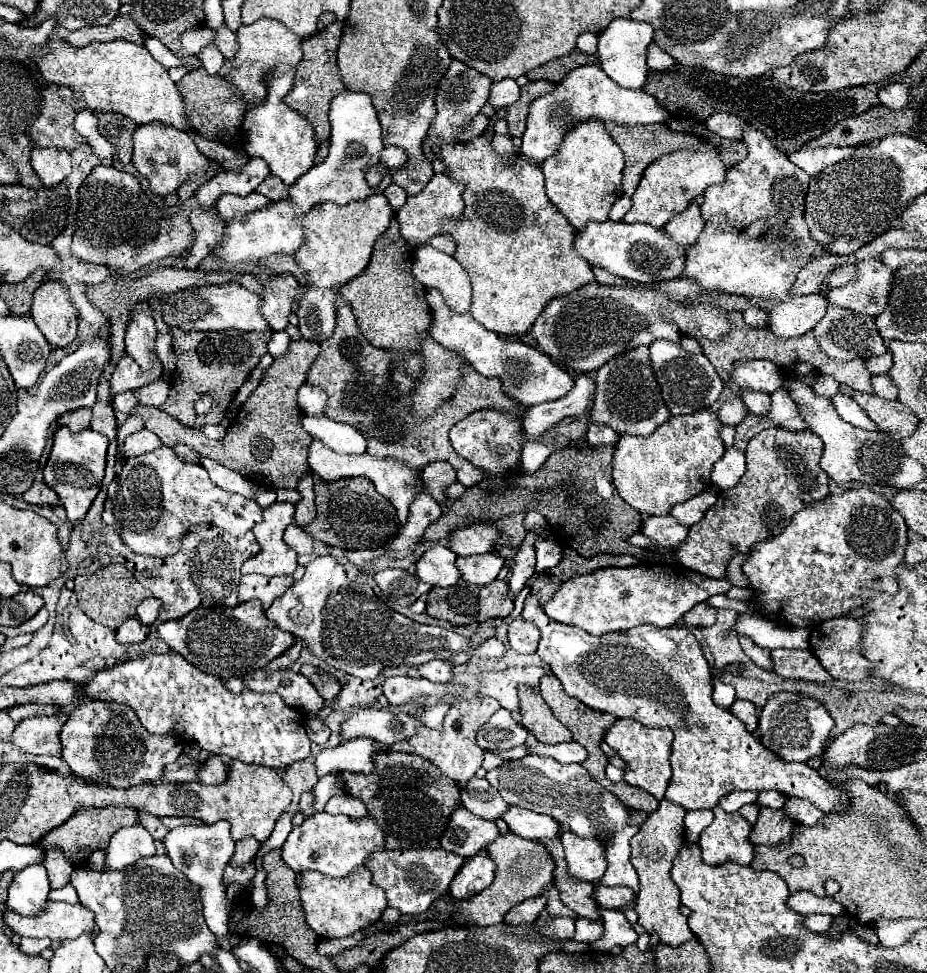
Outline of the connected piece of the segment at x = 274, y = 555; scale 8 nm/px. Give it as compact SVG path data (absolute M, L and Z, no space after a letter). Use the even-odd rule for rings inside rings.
M275 501L271 507L263 509L263 521L253 527L253 533L261 545L261 551L255 559L243 563L243 573L257 575L291 575L297 569L297 553L283 541L283 531L287 525L295 523L293 519L295 505Z

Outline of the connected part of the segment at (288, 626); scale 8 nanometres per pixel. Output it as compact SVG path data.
M317 557L305 567L303 579L295 581L283 595L279 595L273 605L267 609L267 617L271 617L277 627L283 627L285 631L291 631L295 637L301 637L307 649L323 659L327 667L335 671L343 671L349 675L355 675L359 679L375 679L383 669L397 667L397 665L423 665L431 659L451 659L459 651L467 651L469 655L479 657L503 657L505 647L497 639L487 639L479 647L469 647L469 639L463 635L457 635L455 631L443 629L443 627L429 627L419 625L417 621L411 621L395 611L391 611L387 605L379 603L379 599L369 597L369 587L357 587L351 579L347 579L347 573L341 563L337 563L333 557Z

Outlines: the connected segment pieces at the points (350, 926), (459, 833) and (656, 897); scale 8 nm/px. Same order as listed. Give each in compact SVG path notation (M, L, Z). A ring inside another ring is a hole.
M363 865L345 875L343 879L333 879L317 871L304 871L299 892L307 925L321 939L349 937L355 931L361 931L373 921L377 921L383 909L387 907L385 891L381 891L381 887L375 887L371 883L371 871L367 871L367 867Z
M457 807L451 813L447 829L441 835L439 843L443 849L469 859L497 837L499 829L493 821L479 819L477 815L471 815L471 811Z
M663 799L659 803L659 809L653 811L647 817L647 823L641 825L637 835L631 839L631 863L637 869L639 881L641 881L641 891L635 897L635 913L639 915L639 925L645 927L647 933L657 933L661 943L679 947L685 941L691 941L695 935L691 933L687 925L687 917L679 913L681 899L679 899L679 887L671 879L669 871L673 867L673 859L677 857L681 845L685 843L683 837L683 817L685 809L671 803L669 799Z

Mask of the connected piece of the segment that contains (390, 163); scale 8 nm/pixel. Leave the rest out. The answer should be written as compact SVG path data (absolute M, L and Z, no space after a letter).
M385 147L381 153L381 163L387 165L389 169L401 167L407 163L407 153L401 147Z

